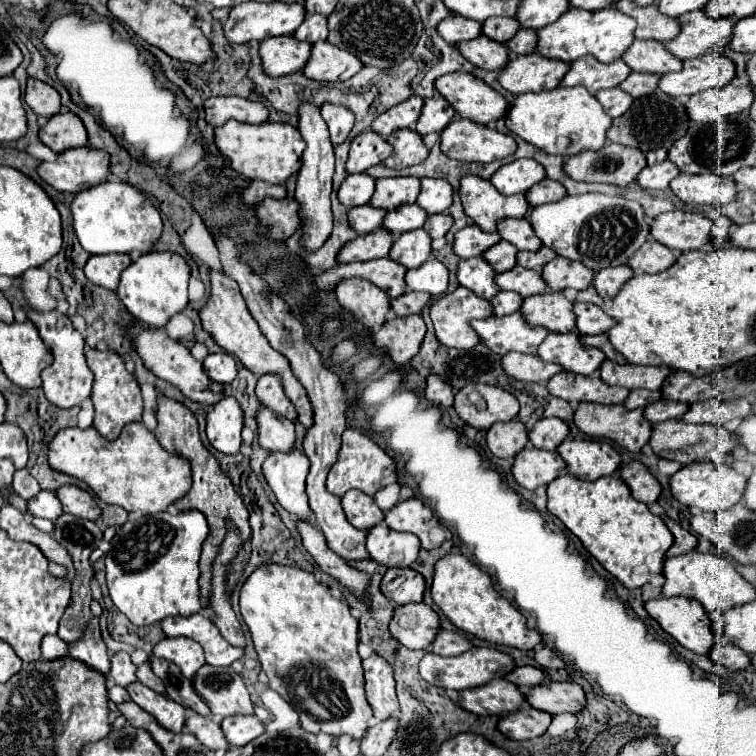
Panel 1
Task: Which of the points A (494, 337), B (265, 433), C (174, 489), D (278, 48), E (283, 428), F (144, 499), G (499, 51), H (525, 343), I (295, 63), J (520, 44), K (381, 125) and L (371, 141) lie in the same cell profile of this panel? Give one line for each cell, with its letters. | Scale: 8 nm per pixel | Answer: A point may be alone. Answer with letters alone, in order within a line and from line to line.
A H
B E
C F
D I
G
J
K
L

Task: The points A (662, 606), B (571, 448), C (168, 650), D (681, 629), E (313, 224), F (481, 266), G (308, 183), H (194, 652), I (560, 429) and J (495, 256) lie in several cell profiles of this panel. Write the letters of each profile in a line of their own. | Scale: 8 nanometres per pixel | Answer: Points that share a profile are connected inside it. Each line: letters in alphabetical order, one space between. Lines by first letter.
A D
B
C H
E G
F
I
J

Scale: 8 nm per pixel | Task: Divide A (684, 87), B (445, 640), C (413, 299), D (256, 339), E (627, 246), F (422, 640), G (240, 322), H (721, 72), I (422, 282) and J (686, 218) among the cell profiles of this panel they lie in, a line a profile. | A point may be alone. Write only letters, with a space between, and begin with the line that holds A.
A H
B
C
D G
E
F
I
J

